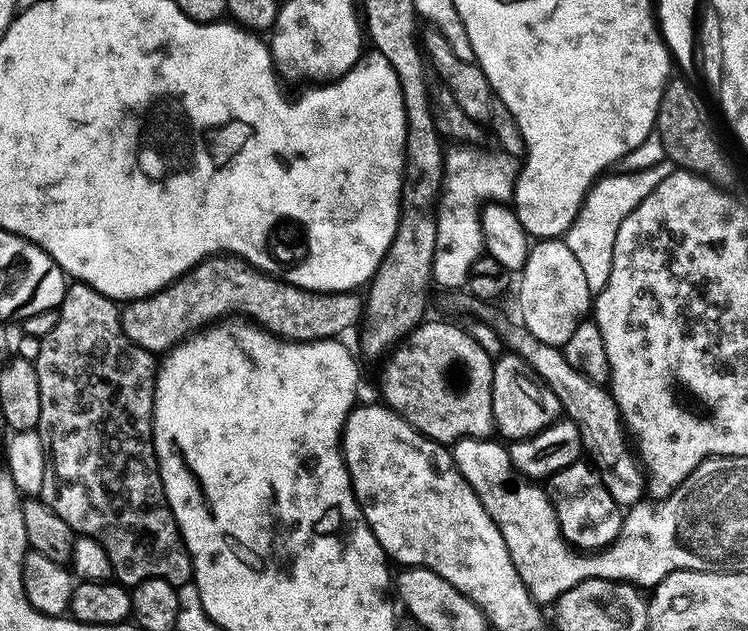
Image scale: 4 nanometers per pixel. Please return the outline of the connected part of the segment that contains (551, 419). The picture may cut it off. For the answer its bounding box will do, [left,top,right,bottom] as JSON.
[492,354,562,441]

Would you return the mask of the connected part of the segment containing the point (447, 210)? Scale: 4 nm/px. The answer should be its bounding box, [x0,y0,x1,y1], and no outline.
[432,146,518,290]

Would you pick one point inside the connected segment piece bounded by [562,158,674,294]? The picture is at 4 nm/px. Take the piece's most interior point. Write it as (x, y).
(590, 238)

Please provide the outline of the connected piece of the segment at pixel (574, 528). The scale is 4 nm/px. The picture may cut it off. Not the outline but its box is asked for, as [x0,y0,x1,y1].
[546,462,624,550]

